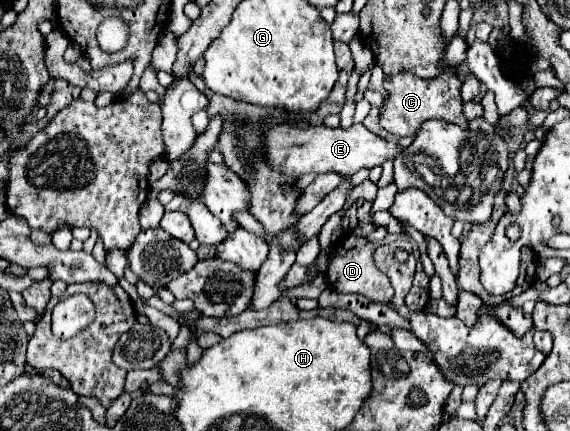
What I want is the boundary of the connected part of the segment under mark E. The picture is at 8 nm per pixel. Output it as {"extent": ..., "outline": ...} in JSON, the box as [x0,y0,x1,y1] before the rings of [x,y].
{"extent":[265,123,403,179],"outline":[[[361,123],[351,125],[349,129],[341,127],[331,129],[325,125],[297,129],[291,125],[279,125],[267,133],[265,145],[271,167],[285,171],[287,175],[295,175],[297,179],[307,173],[329,173],[329,171],[349,177],[359,169],[373,169],[375,165],[383,165],[383,161],[395,159],[403,151],[397,145],[397,141],[385,141],[383,137],[371,133]]]}

